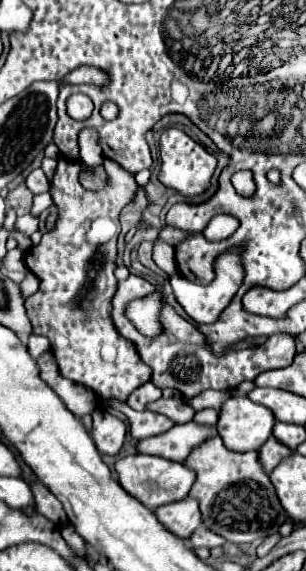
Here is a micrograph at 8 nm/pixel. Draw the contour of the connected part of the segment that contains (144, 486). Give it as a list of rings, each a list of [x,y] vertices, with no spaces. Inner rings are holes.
[[[132,454],[132,456],[120,458],[116,462],[116,472],[118,472],[120,486],[150,510],[156,510],[158,506],[186,498],[196,480],[196,474],[192,472],[192,468],[160,456],[146,456],[146,454]]]

